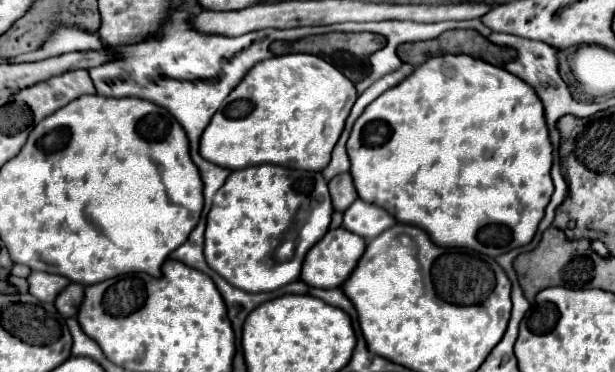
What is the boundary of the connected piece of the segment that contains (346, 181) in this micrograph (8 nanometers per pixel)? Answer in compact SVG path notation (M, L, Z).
M340 173L336 175L330 183L330 195L332 195L332 205L336 211L344 211L348 209L348 205L352 205L352 201L358 199L356 187L352 183L352 175L350 173Z

